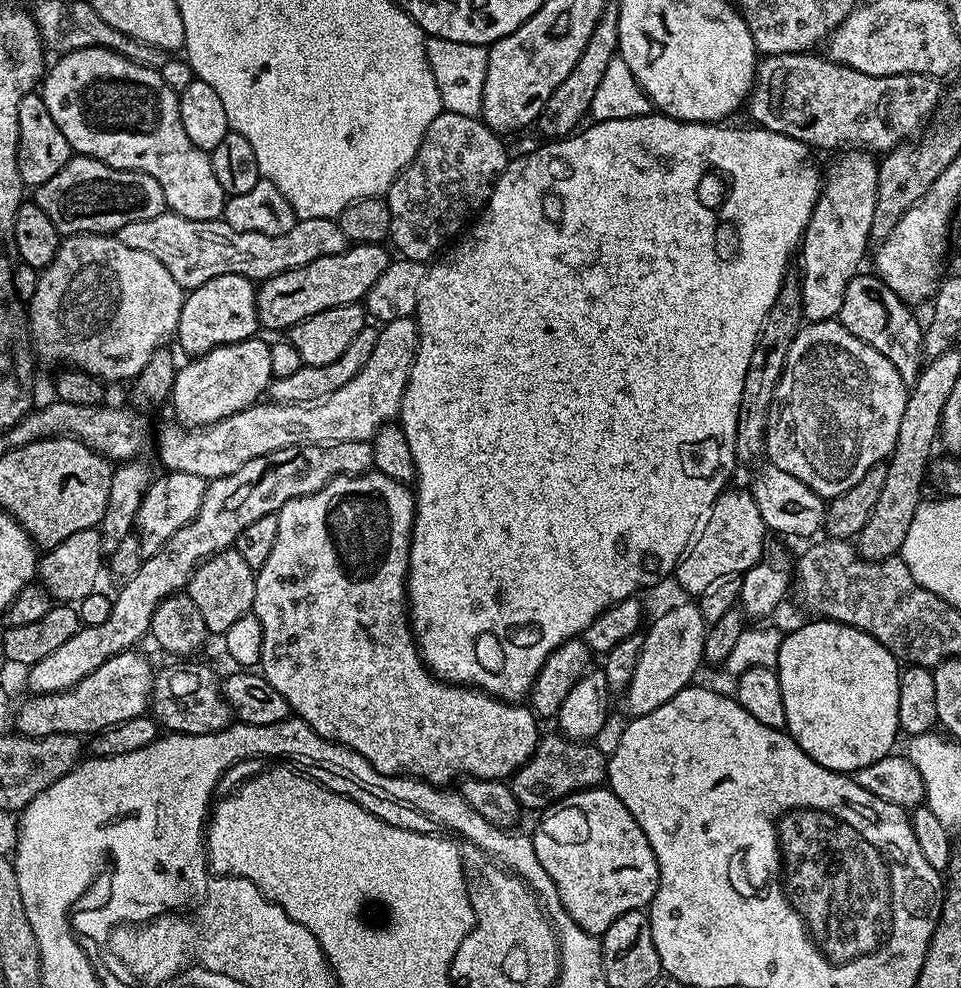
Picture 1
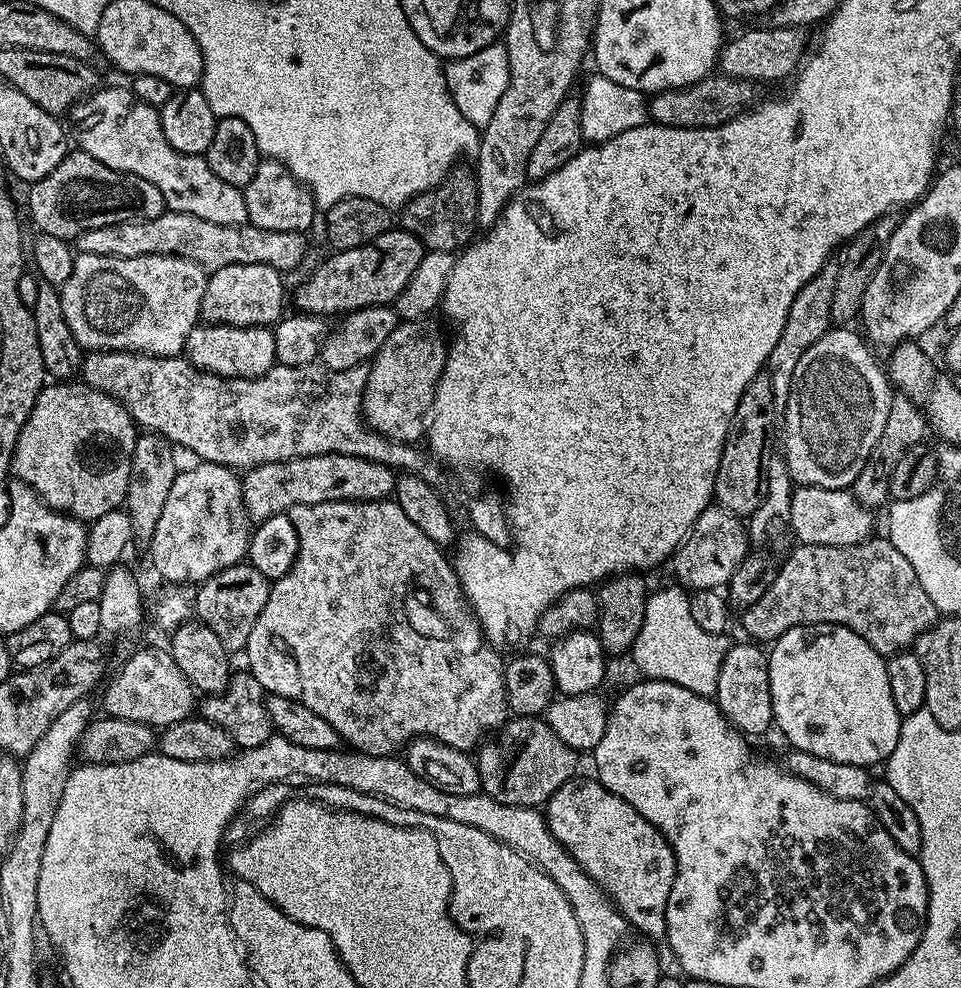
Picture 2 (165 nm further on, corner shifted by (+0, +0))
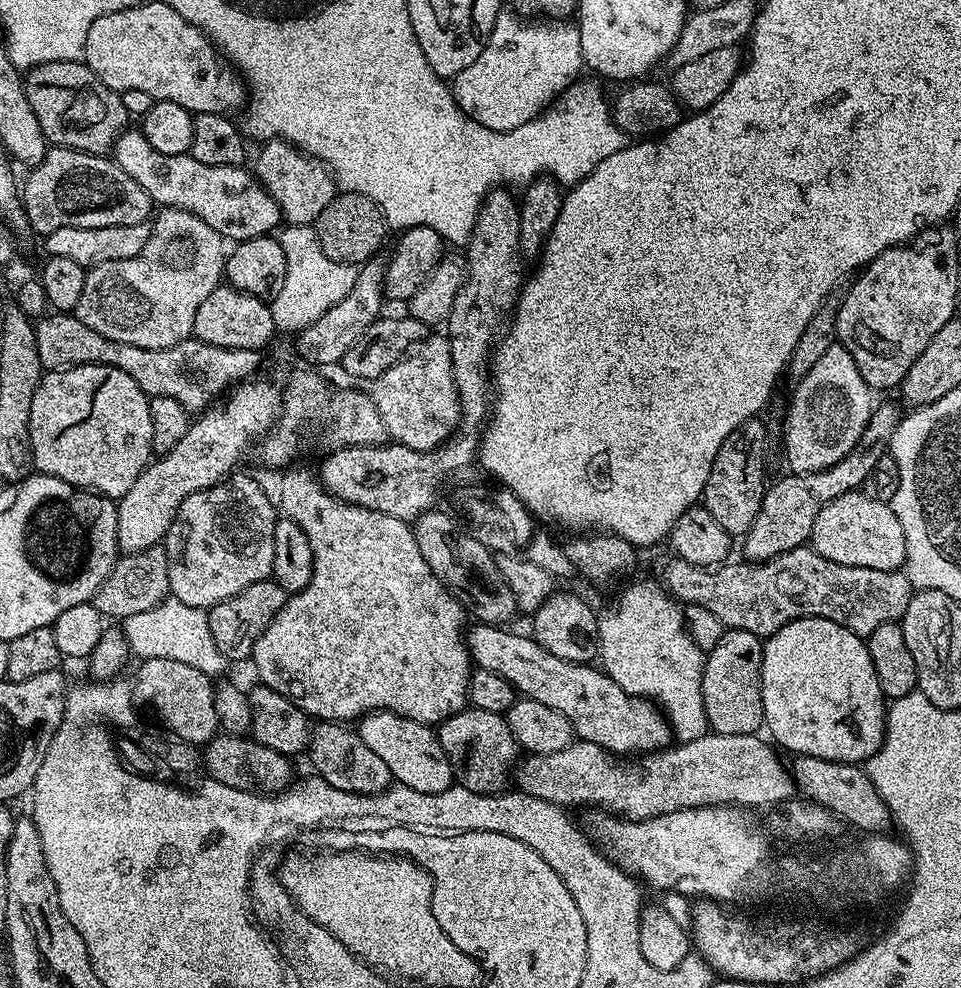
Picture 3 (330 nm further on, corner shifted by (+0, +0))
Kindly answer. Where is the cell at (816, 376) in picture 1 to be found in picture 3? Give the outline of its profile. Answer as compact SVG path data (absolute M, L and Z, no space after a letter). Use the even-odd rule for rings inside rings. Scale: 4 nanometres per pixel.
M838 342L814 362L810 374L806 374L801 380L795 381L796 389L792 392L792 405L788 408L788 421L784 424L784 452L788 455L789 469L792 472L821 472L846 458L850 450L854 450L862 438L862 432L872 417L874 407L873 389L862 378L854 358L850 358L850 352Z

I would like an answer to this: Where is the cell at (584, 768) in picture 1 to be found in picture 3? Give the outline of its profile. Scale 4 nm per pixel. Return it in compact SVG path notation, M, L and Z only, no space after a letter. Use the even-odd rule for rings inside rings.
M466 706L439 724L438 735L459 787L478 794L495 794L509 787L510 773L517 763L518 745L501 713Z

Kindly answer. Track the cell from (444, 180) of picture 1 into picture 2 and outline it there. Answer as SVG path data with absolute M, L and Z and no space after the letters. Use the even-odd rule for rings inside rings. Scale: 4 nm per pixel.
M449 175L447 180L443 180L438 187L430 189L429 192L418 193L410 203L404 205L399 213L399 216L401 215L398 220L399 227L418 237L424 243L427 251L442 250L455 253L457 250L463 249L473 239L472 228L474 229L476 224L476 181L471 175L456 175Z

